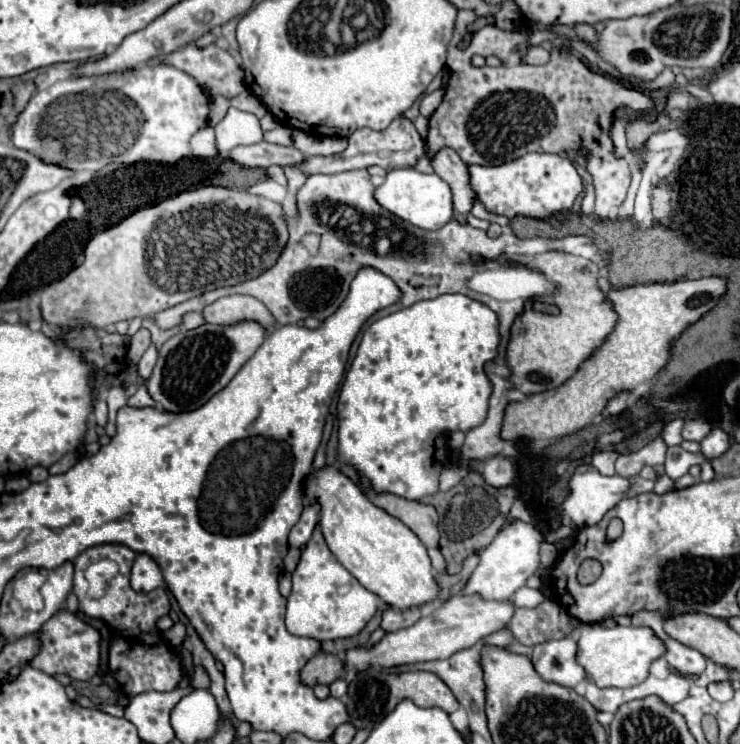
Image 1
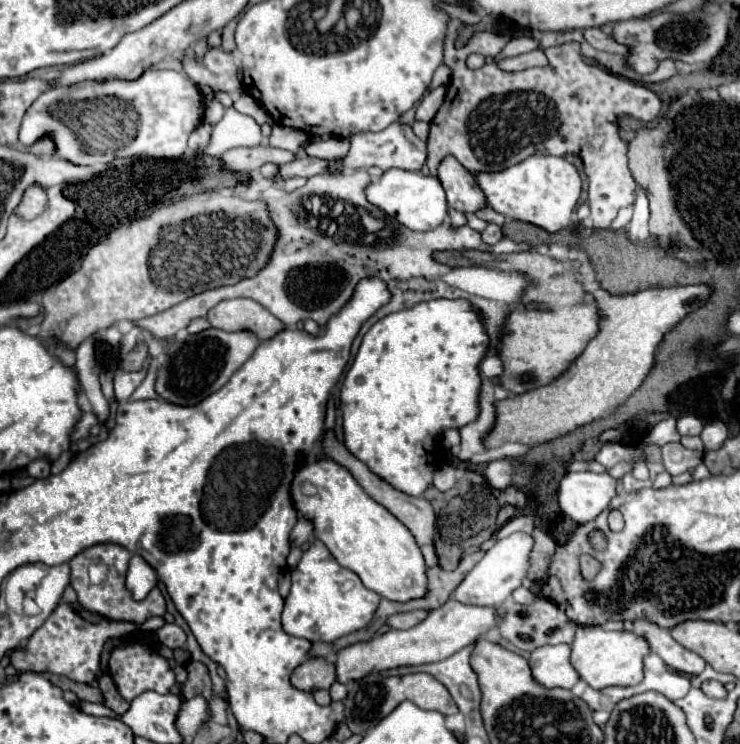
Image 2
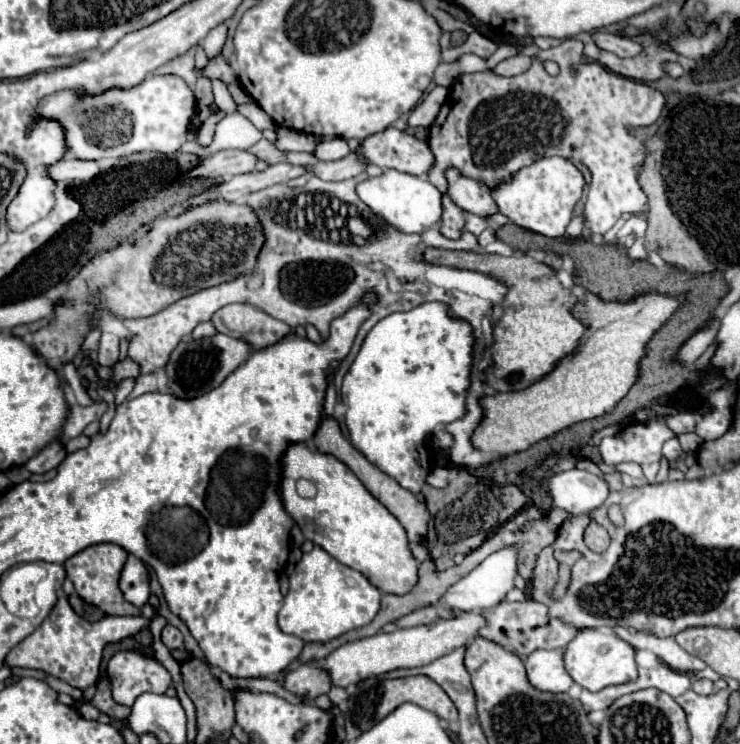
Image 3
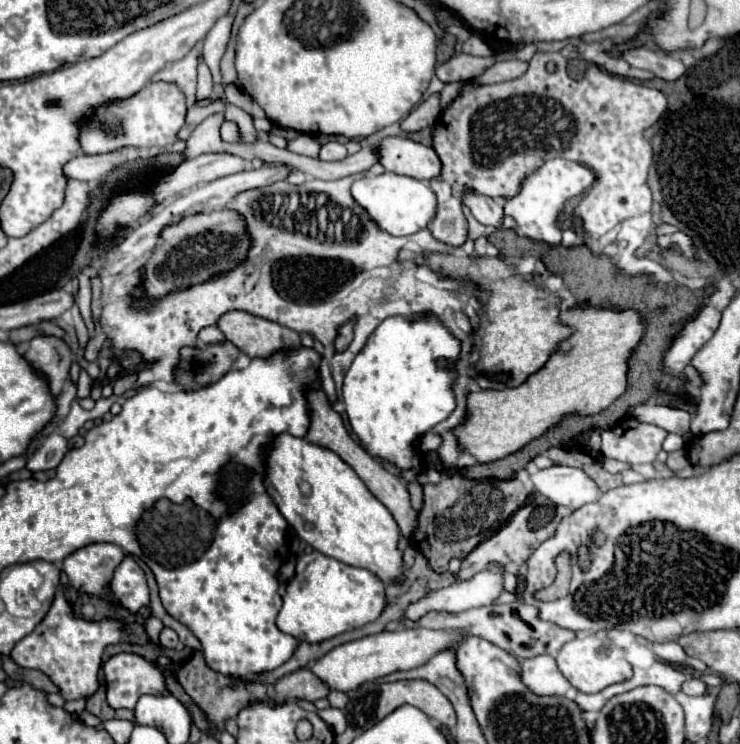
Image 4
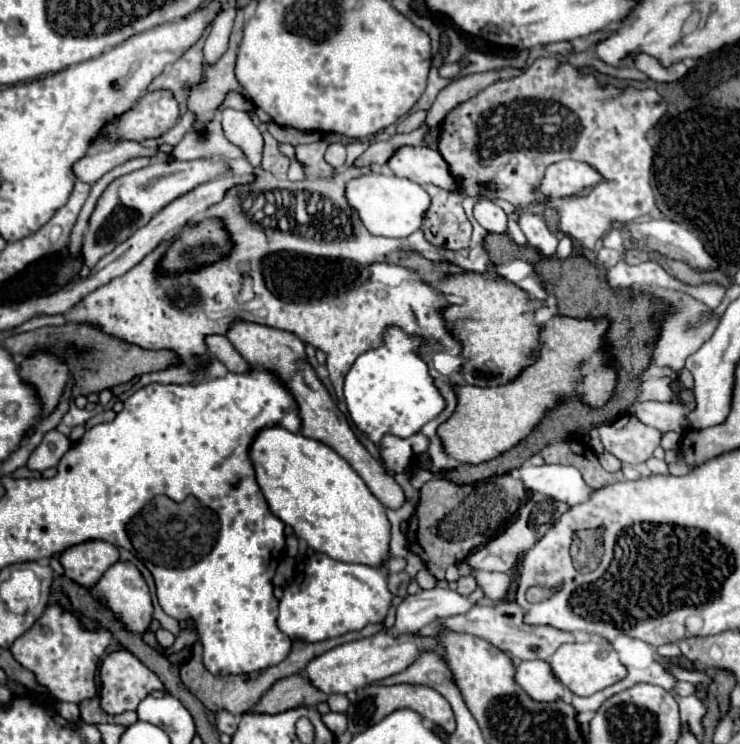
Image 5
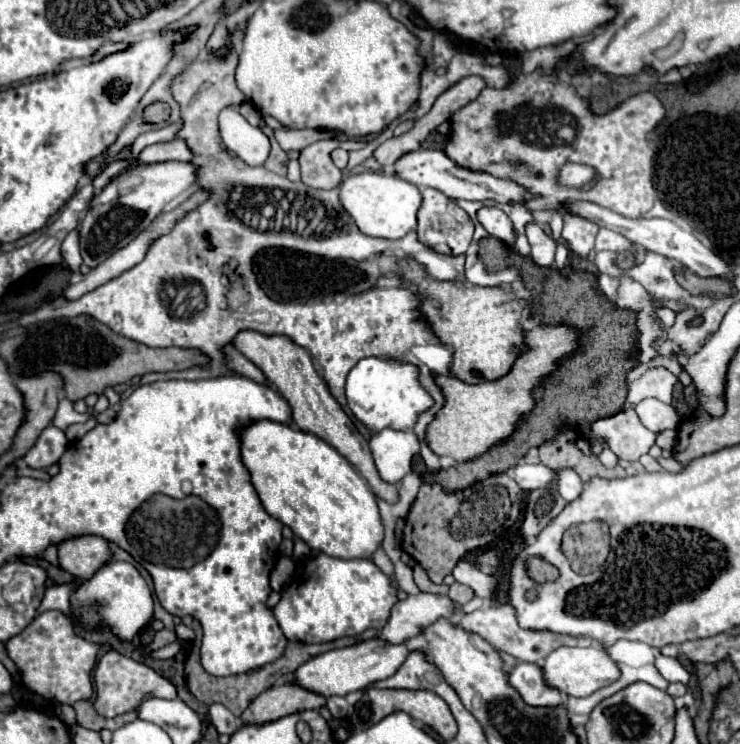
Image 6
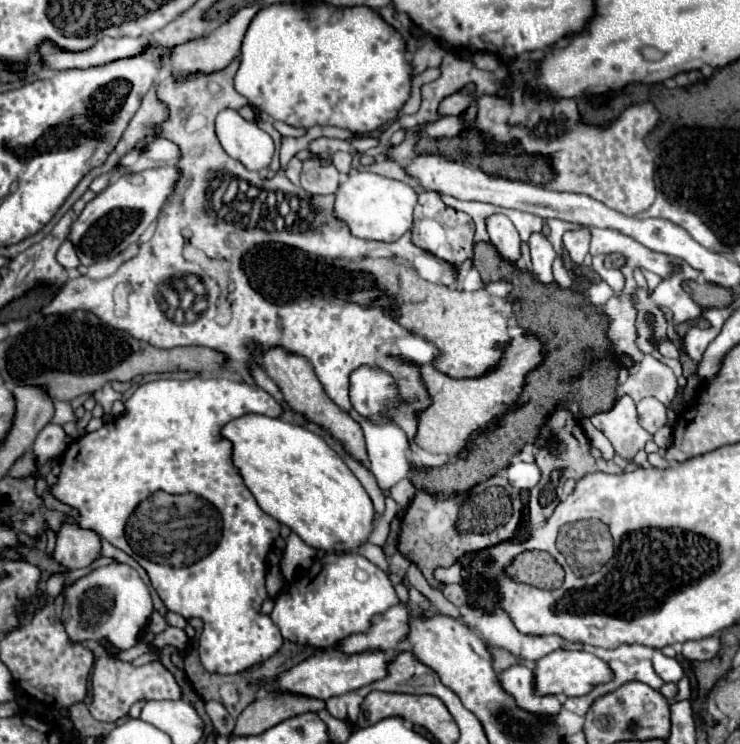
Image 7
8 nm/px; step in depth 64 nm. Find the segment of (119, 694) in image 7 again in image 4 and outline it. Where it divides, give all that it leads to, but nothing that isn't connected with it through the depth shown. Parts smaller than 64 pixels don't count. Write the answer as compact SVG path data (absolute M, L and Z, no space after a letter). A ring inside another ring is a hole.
M116 654L104 664L108 704L112 708L134 708L144 694L162 694L166 678L162 670L138 654Z

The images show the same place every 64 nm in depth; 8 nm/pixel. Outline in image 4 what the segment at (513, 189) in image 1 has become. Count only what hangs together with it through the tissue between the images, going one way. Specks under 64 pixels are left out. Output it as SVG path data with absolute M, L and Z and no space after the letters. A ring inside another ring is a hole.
M552 158L546 160L534 174L522 180L522 186L514 198L502 198L502 208L506 216L512 216L516 220L522 236L532 236L534 240L558 244L562 240L562 228L556 222L562 218L564 206L572 198L580 196L592 182L594 182L594 172L590 168L580 166L572 160Z

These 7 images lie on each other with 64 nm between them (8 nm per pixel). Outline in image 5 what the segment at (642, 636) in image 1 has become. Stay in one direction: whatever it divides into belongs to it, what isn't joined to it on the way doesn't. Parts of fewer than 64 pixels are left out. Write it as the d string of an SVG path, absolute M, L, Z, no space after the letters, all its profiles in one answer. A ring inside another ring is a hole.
M590 640L590 642L572 642L572 644L564 644L556 650L556 654L550 658L552 670L556 672L558 680L570 688L574 694L578 696L592 696L594 692L612 686L614 682L622 680L628 670L626 666L618 660L618 652L612 648L602 646L602 642L598 640Z

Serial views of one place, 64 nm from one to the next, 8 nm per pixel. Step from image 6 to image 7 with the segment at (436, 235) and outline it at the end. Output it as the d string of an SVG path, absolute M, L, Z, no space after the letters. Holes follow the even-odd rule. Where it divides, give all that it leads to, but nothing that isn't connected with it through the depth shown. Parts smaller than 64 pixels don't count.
M432 190L420 192L416 210L414 210L414 226L412 226L412 242L434 256L460 266L466 258L470 258L470 252L474 248L474 222L466 212L458 212L450 206L446 206L440 198L440 194Z

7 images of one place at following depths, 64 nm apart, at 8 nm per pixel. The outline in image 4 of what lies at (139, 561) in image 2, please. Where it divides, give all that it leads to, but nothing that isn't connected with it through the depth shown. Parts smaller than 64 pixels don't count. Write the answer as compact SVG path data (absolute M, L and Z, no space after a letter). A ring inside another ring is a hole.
M126 556L116 568L112 578L112 592L114 598L132 614L138 614L142 606L150 604L144 572L132 556Z

